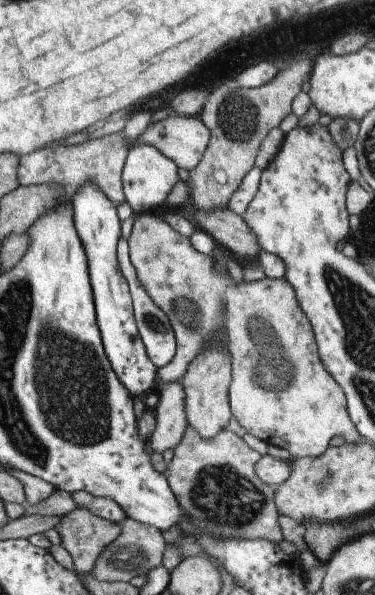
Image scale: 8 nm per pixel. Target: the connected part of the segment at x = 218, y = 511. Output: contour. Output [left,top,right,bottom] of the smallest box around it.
[166,426,281,543]

